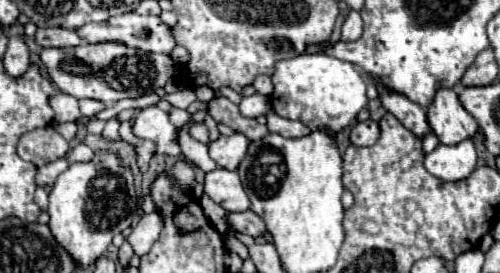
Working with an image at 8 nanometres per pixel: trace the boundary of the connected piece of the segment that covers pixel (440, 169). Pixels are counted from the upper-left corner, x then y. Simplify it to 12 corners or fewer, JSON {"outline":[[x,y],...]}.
{"outline":[[473,142],[439,144],[425,168],[441,180],[463,180],[477,164]]}

